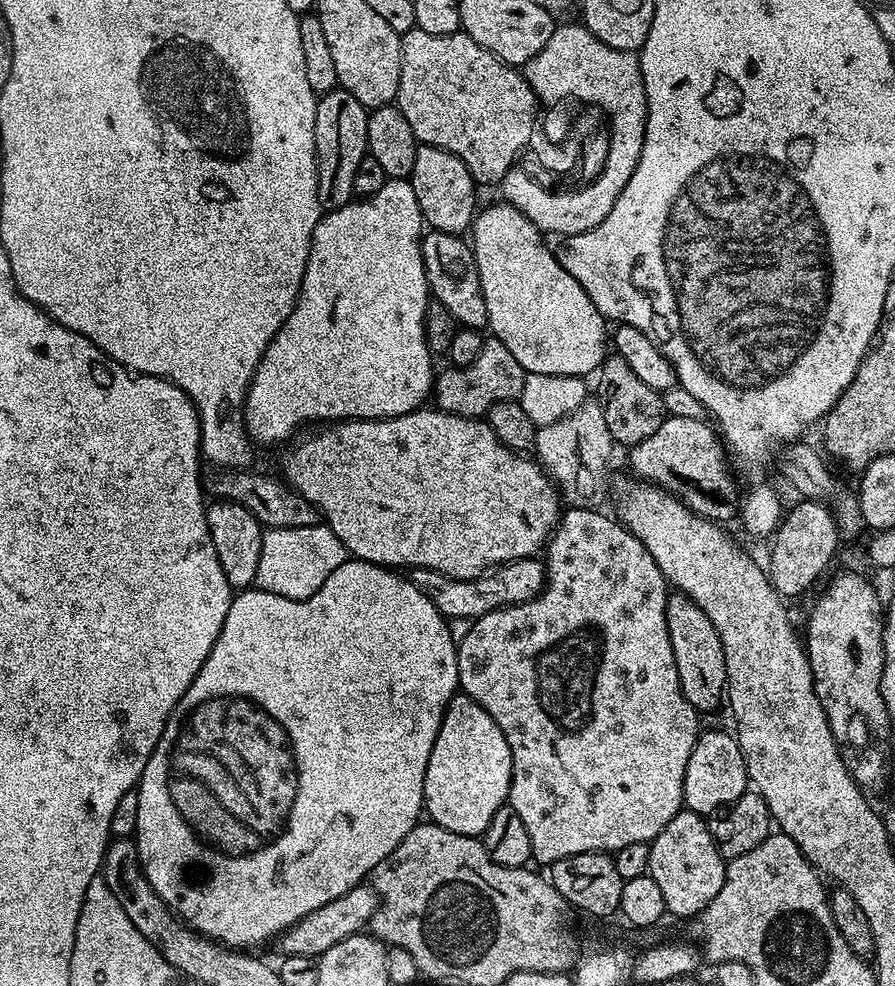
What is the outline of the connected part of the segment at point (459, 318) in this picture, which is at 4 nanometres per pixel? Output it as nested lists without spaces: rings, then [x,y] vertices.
[[[428,230],[420,241],[420,249],[428,287],[434,299],[442,302],[442,306],[454,314],[457,325],[477,330],[487,329],[486,298],[482,298],[482,282],[478,278],[478,266],[471,243],[449,232]]]

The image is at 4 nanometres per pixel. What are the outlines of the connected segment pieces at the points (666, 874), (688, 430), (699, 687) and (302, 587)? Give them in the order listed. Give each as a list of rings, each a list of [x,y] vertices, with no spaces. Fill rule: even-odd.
[[[681,810],[666,822],[666,826],[648,844],[650,866],[648,875],[658,882],[668,912],[676,916],[695,918],[722,890],[726,861],[712,837],[709,821],[697,812]]]
[[[668,416],[650,438],[631,445],[630,452],[633,477],[671,492],[691,512],[717,522],[728,522],[724,520],[730,519],[735,512],[737,515],[736,484],[728,469],[730,456],[717,429],[707,419]]]
[[[672,590],[669,591],[668,601],[666,602],[666,630],[670,630],[670,642],[674,650],[674,662],[678,666],[680,689],[686,698],[686,702],[690,702],[690,706],[694,706],[697,713],[700,714],[714,711],[725,699],[728,687],[724,647],[714,630],[714,622],[710,622],[710,618],[706,618],[706,614],[702,614],[699,606],[685,592]]]
[[[317,522],[309,528],[270,528],[262,538],[262,558],[258,558],[255,587],[282,598],[305,600],[313,596],[349,556],[344,543],[323,523]]]

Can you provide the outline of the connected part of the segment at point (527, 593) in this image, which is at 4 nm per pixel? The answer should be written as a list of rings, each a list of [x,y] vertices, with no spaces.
[[[527,556],[521,560],[512,560],[509,564],[499,565],[473,580],[455,580],[429,568],[411,569],[410,579],[414,586],[418,586],[418,590],[422,590],[422,594],[426,594],[426,598],[430,598],[430,602],[434,602],[434,606],[438,606],[444,617],[453,621],[456,619],[471,622],[494,610],[506,608],[509,604],[533,600],[544,591],[548,582],[548,569],[543,559]]]

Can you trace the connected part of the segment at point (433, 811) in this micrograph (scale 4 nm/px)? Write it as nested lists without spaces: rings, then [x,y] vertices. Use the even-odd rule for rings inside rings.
[[[453,696],[426,766],[424,812],[427,819],[454,834],[483,837],[490,818],[508,804],[511,781],[512,755],[506,734],[498,730],[498,722],[469,696]]]

